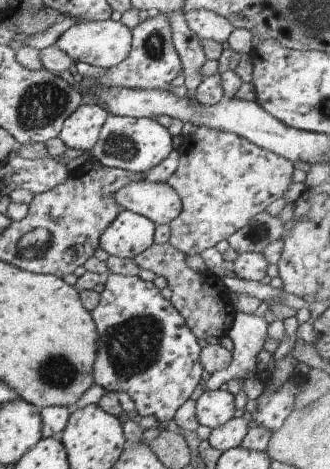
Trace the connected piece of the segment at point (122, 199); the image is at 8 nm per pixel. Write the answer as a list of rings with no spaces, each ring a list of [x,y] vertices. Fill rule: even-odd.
[[[131,182],[115,192],[115,201],[121,209],[144,215],[155,225],[171,223],[182,210],[179,194],[167,182]]]

